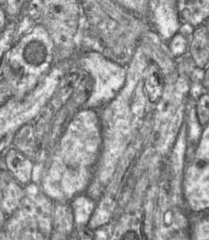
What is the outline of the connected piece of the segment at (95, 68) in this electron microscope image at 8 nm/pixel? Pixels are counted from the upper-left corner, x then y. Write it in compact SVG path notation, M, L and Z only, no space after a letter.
M79 52L73 58L74 67L91 76L93 87L81 108L100 110L113 100L124 86L126 67L105 58L100 52Z

